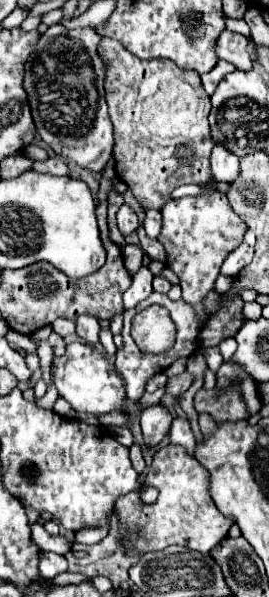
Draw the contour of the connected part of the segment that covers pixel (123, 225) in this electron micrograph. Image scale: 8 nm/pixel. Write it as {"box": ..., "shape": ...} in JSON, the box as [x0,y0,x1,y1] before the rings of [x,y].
{"box":[117,204,139,236],"shape":[[[123,204],[117,212],[117,226],[123,232],[123,236],[131,234],[137,228],[137,224],[139,224],[139,218],[137,218],[135,210],[129,204]]]}

